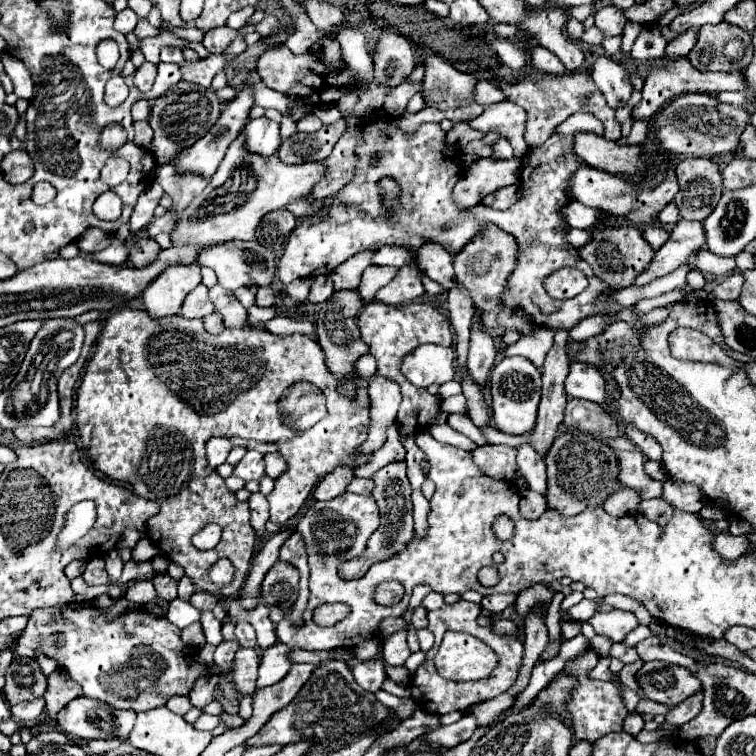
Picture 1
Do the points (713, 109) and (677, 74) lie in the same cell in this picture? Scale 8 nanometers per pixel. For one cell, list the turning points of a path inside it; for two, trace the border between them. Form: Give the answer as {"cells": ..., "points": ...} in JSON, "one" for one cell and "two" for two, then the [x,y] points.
{"cells":"two","points":[[653,120],[663,106],[666,106],[672,99],[680,95],[685,95],[686,93],[715,95]]}

